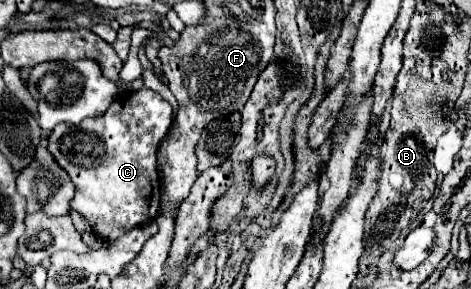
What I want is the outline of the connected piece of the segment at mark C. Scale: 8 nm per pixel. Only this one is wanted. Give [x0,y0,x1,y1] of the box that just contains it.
[47,88,173,242]

